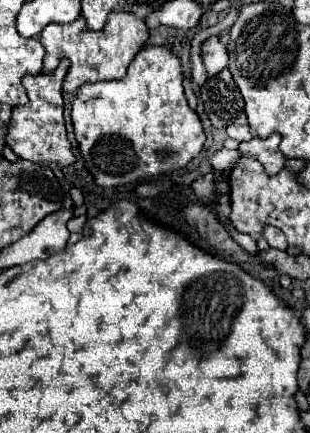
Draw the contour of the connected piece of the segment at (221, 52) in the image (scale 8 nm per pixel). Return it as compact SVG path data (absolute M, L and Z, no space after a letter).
M210 36L202 42L202 60L210 76L216 76L228 66L228 52L218 36Z

